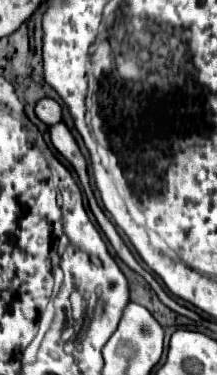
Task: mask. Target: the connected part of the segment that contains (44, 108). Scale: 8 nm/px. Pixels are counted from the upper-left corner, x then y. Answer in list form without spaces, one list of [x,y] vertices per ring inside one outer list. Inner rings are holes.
[[[43,98],[37,102],[35,106],[35,114],[41,122],[45,122],[47,126],[53,126],[53,124],[59,124],[63,120],[63,112],[61,112],[61,106],[51,100],[51,98]]]

